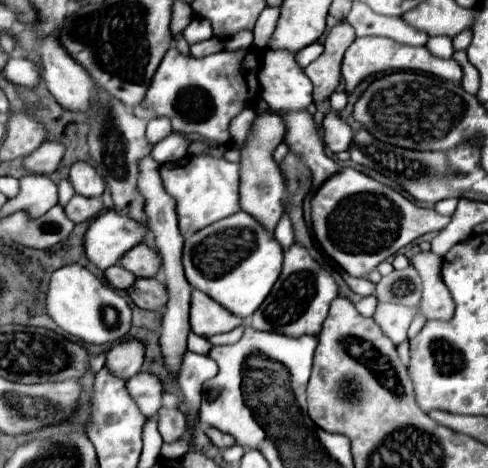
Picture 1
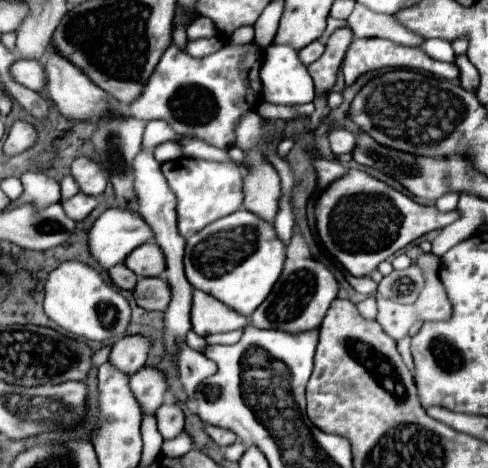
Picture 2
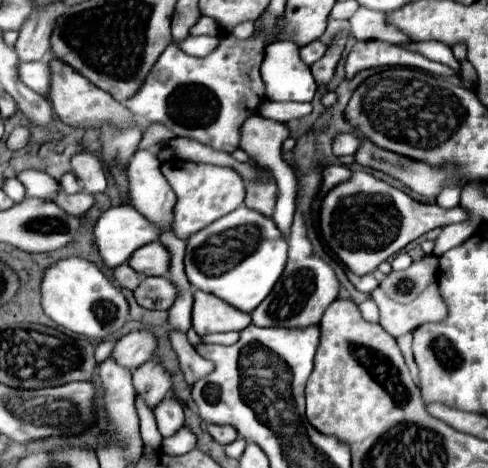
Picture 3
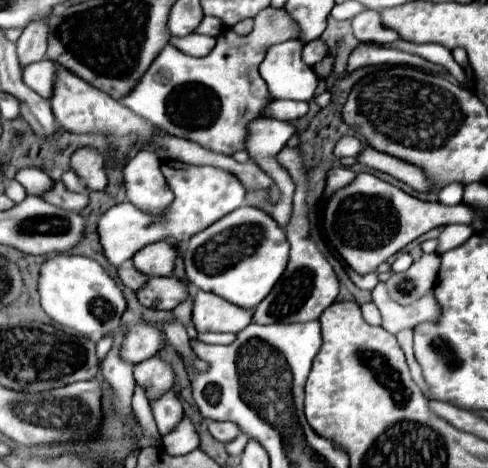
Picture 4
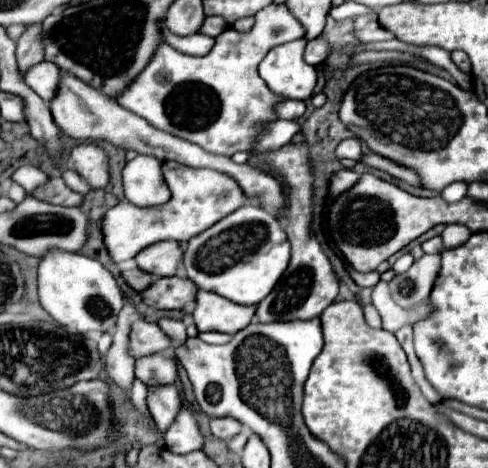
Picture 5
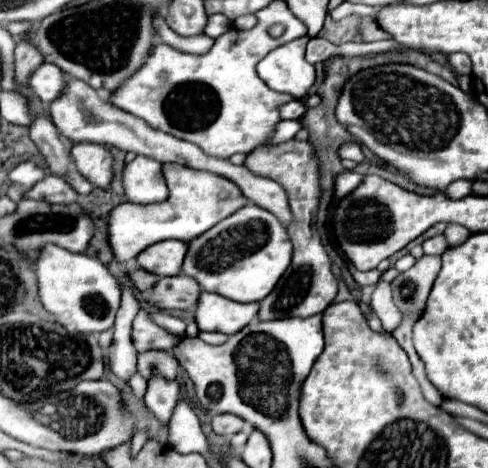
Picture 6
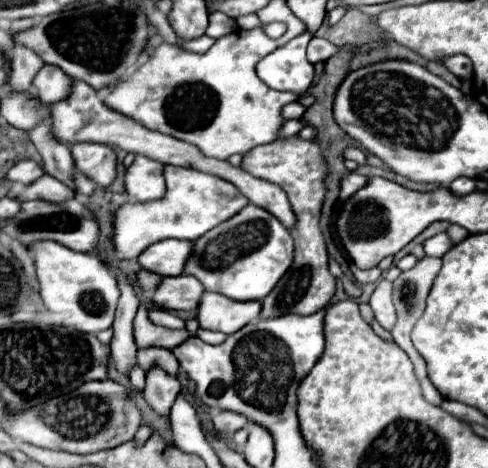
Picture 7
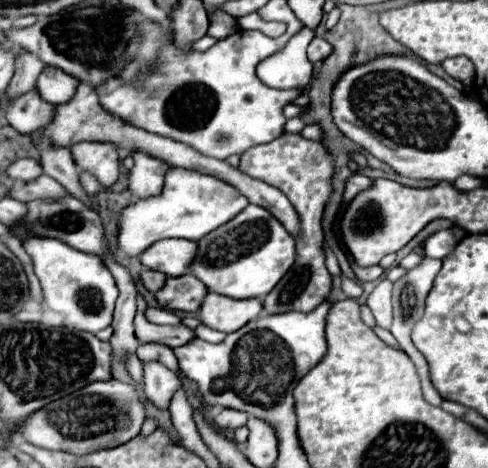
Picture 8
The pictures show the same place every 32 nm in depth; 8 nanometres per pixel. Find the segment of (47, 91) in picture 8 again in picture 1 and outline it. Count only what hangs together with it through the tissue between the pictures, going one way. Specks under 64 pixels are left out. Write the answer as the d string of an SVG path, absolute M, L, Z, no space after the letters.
M12 58L8 62L8 68L4 68L4 76L8 76L10 82L20 84L20 86L28 86L28 88L36 88L42 80L38 66L26 58Z

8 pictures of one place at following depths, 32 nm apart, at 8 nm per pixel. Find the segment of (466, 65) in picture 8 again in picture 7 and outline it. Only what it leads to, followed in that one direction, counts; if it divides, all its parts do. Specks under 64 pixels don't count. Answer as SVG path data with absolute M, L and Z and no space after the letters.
M462 54L452 56L452 58L444 60L442 64L448 68L450 74L454 74L460 80L470 80L472 78L472 62L466 56L462 56Z

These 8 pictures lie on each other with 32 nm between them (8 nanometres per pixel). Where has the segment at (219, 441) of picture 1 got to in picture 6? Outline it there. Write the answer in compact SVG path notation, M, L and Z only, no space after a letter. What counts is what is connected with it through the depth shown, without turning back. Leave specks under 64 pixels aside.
M214 414L212 418L212 428L218 436L232 436L240 430L246 428L246 422L240 418L240 416L234 416L234 414Z

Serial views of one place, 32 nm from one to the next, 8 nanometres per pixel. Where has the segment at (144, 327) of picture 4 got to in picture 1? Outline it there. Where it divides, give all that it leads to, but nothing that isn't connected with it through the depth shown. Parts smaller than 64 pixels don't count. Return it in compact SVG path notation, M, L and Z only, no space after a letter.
M124 340L112 346L112 350L108 352L106 366L118 376L124 376L124 380L128 380L136 372L140 372L142 362L144 362L144 344L140 340Z

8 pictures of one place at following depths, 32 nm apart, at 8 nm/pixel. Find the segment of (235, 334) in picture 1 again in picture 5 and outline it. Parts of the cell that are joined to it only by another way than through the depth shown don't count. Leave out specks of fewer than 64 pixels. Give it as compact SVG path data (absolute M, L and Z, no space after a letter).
M206 332L206 334L198 334L198 338L204 340L204 342L208 342L208 344L224 344L232 336L230 334L220 334L220 332Z

